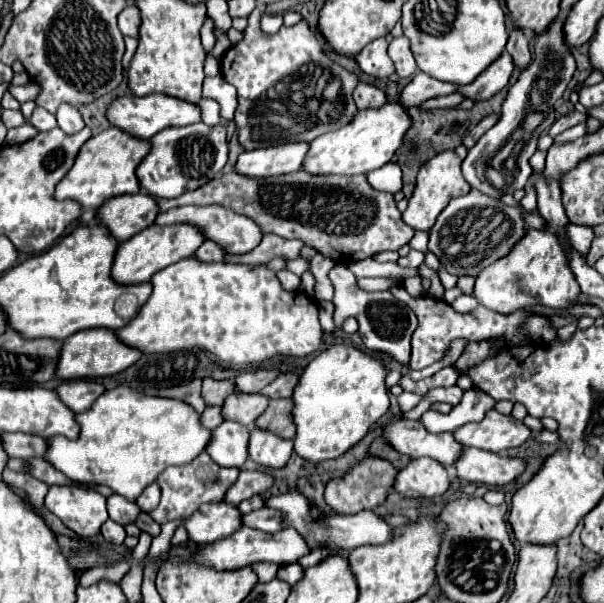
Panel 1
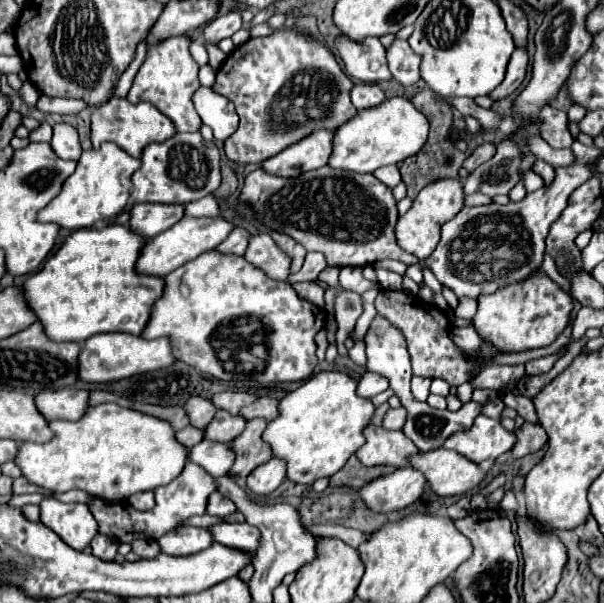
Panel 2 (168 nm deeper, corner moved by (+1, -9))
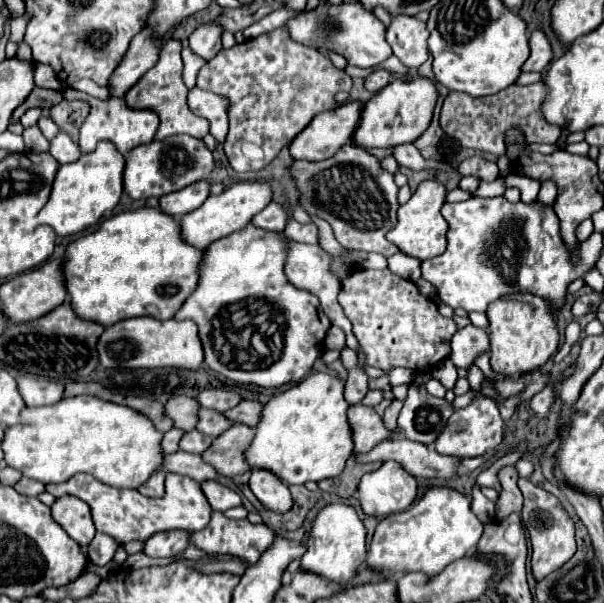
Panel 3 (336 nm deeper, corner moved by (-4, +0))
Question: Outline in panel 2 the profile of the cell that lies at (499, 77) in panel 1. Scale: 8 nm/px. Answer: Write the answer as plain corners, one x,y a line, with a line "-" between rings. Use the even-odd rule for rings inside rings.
520,47
512,53
512,59
510,59
502,85
498,85
498,89
494,89
494,93
490,93
490,97
494,101
498,101
498,99
504,99
510,93
514,93
520,87
520,83
524,81
526,69
528,69
528,51
526,51
526,47

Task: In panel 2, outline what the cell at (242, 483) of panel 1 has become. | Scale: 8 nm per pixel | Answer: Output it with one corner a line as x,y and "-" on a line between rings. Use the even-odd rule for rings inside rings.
210,493
210,497
208,497
208,507
206,507
206,513
208,513
208,515
226,517
226,515
230,515
230,513
234,513
234,511
236,511
236,505
234,505
230,499
222,497
220,493

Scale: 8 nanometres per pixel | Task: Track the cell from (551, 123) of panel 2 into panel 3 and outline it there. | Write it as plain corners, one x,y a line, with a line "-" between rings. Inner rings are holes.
543,80
531,86
513,84
511,88
505,88
503,92
497,92
495,96
485,96
485,98
473,98
473,96
467,96
465,92
449,92
449,96
443,102
439,122
445,134
455,138
461,146
503,156
507,128
519,128
527,142
539,142
539,144
557,142
561,134
559,128
543,120
543,100
545,98
547,98
547,86

